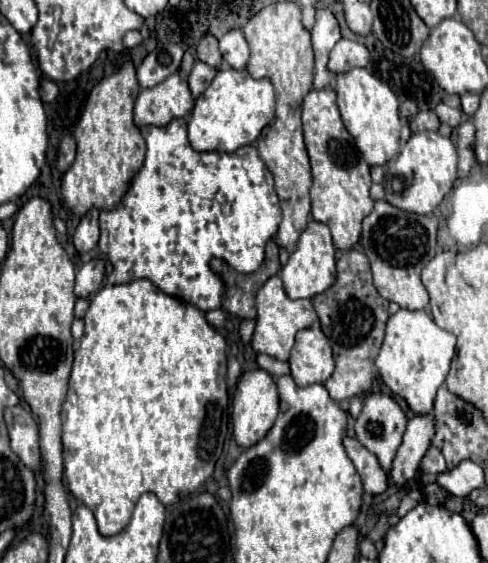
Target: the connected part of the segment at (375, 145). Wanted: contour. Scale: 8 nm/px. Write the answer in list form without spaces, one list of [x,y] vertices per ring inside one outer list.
[[[353,68],[347,74],[337,76],[335,84],[337,106],[347,132],[353,136],[359,152],[369,166],[385,166],[399,152],[399,112],[397,98],[387,82],[371,76],[365,68]]]

